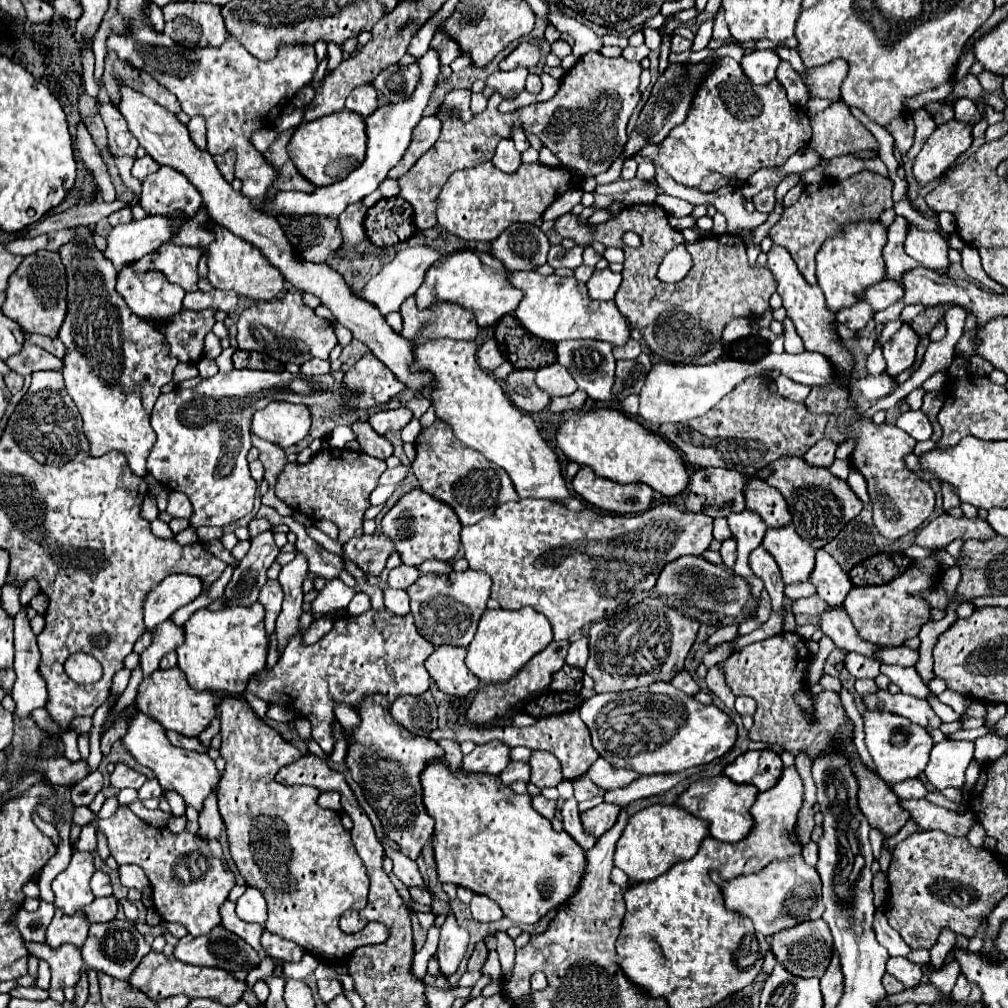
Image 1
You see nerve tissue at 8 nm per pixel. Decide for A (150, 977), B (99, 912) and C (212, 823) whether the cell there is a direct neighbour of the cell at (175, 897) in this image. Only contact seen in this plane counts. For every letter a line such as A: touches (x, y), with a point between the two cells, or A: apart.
A: apart
B: apart
C: touches (206, 839)

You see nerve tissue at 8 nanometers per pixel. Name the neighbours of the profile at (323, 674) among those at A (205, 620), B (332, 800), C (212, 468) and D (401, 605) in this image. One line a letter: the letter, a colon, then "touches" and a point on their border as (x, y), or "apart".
A: touches (252, 676)
B: apart
C: apart
D: touches (396, 614)

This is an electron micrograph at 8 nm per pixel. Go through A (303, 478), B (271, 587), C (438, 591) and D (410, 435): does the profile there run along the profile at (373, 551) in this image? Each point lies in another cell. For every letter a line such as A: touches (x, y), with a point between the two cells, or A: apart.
A: touches (353, 537)
B: apart
C: apart
D: apart

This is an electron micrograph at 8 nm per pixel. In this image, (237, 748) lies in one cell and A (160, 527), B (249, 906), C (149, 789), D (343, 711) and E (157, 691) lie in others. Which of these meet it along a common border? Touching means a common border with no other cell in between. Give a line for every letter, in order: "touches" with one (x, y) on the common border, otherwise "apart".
A: apart
B: touches (264, 899)
C: apart
D: apart
E: touches (215, 706)

